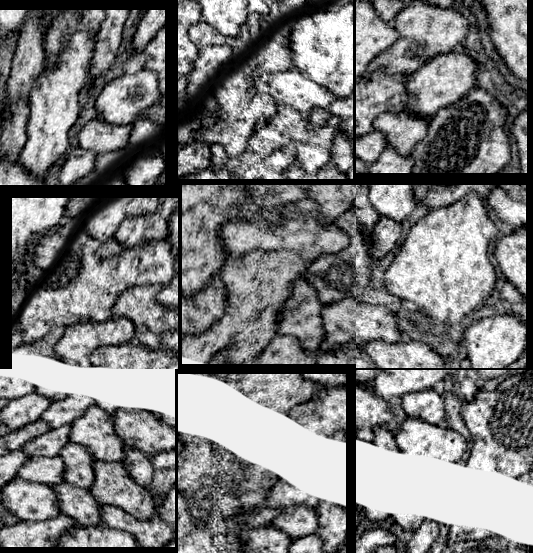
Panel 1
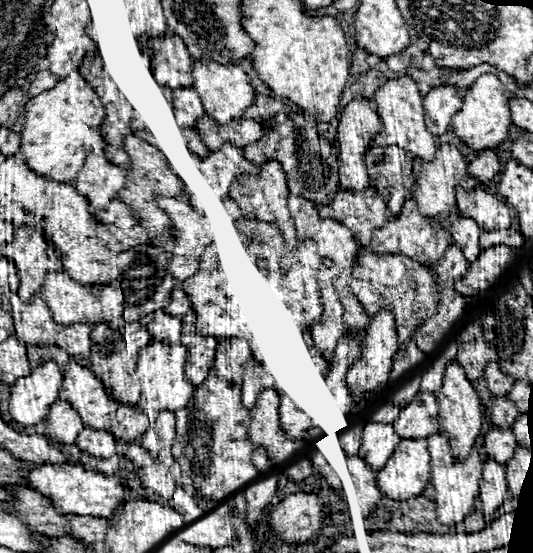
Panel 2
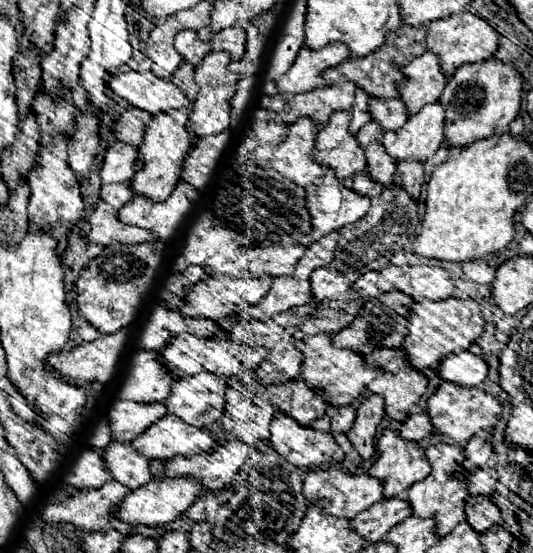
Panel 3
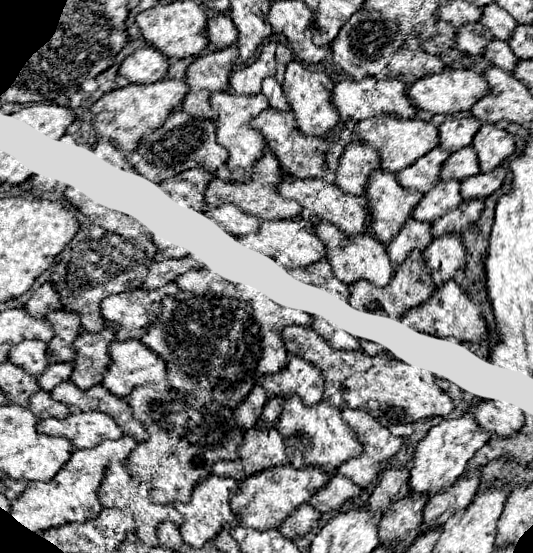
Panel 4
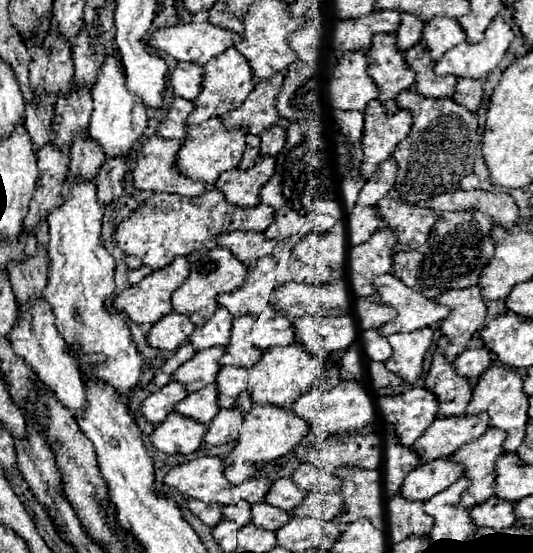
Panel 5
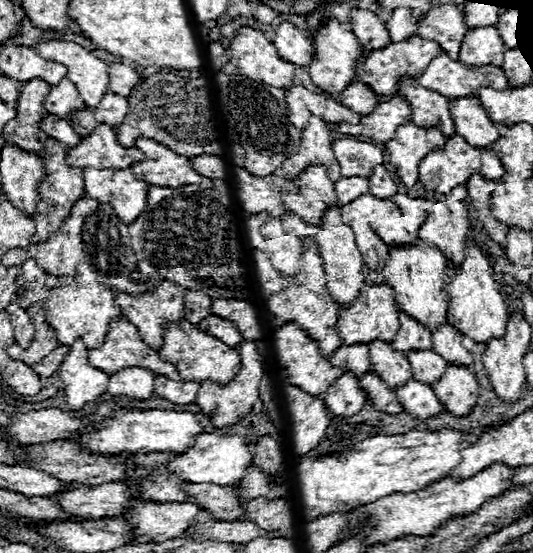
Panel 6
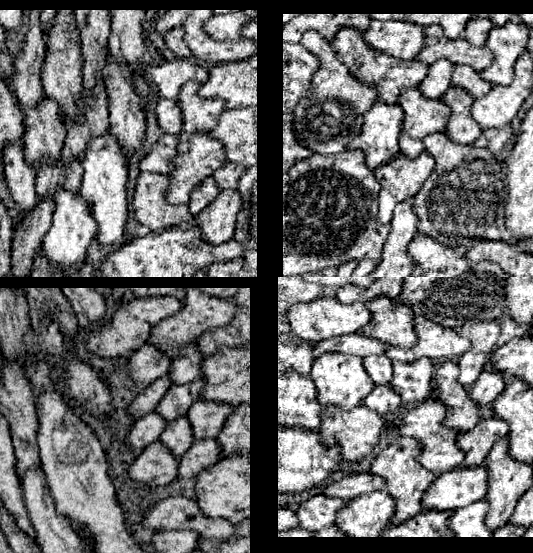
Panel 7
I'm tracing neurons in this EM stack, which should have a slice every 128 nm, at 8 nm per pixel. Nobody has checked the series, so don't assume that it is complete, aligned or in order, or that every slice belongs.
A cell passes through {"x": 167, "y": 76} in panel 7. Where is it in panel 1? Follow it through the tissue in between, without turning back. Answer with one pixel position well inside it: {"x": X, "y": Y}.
{"x": 125, "y": 99}

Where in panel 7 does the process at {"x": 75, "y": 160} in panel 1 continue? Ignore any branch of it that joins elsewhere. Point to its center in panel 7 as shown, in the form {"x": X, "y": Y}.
{"x": 161, "y": 160}

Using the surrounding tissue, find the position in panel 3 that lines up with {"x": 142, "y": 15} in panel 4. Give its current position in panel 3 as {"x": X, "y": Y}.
{"x": 513, "y": 403}

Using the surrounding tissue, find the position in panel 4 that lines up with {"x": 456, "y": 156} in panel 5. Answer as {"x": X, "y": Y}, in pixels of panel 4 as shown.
{"x": 67, "y": 261}

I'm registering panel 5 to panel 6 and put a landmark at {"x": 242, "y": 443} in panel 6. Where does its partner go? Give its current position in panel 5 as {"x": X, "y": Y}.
{"x": 131, "y": 180}

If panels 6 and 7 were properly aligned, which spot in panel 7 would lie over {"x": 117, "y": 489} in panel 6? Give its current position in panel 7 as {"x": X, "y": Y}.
{"x": 46, "y": 103}

